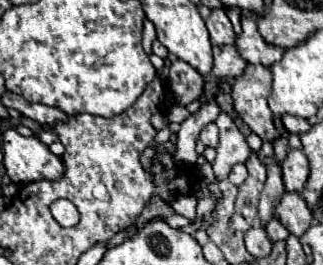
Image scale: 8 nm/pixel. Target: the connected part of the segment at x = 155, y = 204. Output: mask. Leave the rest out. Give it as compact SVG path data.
M153 195L153 197L151 197L151 201L149 201L147 207L141 211L141 215L135 219L133 225L135 225L135 227L141 227L141 225L149 223L149 221L155 219L155 217L163 217L167 225L179 227L179 229L183 229L183 227L189 225L189 221L187 221L185 217L177 215L177 213L173 211L171 203L169 203L167 199L163 199L163 197L159 197L159 195Z

